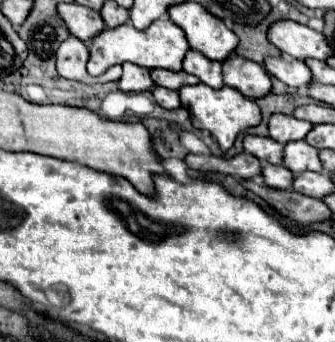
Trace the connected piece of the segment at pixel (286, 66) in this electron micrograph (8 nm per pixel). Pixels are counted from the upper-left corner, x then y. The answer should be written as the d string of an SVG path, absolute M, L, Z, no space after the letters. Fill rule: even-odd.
M287 54L267 56L263 66L271 76L279 78L281 82L293 88L305 88L313 80L311 70L305 66L303 60L295 60L293 56L287 56Z

